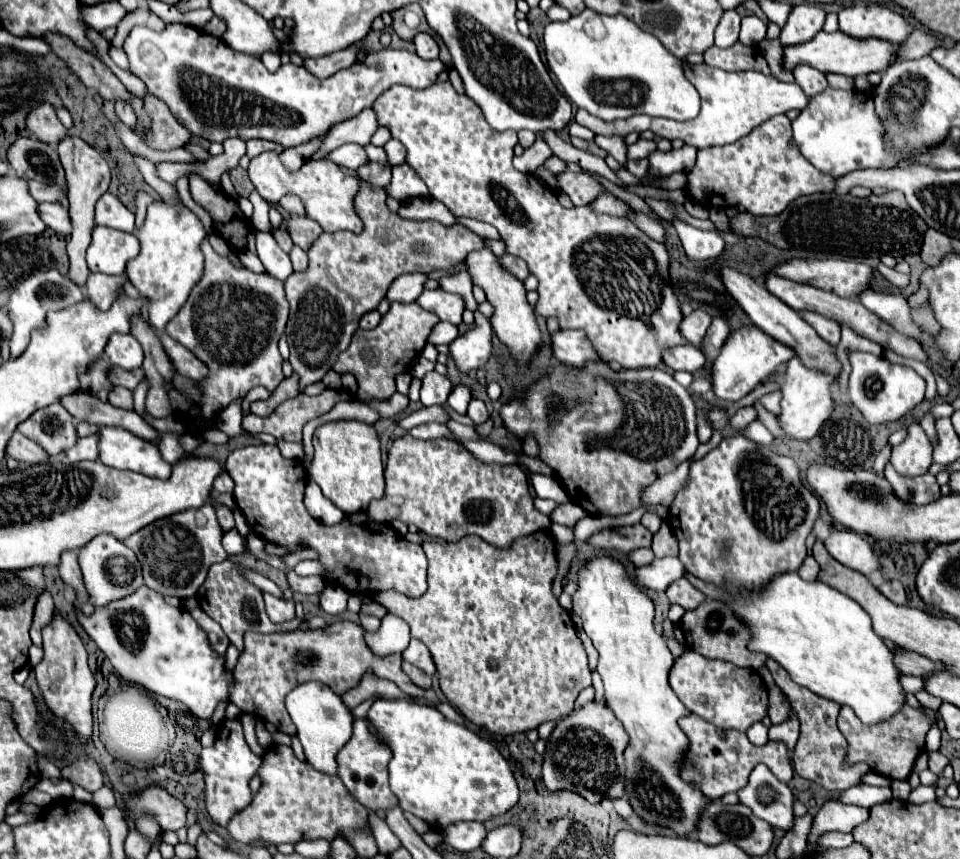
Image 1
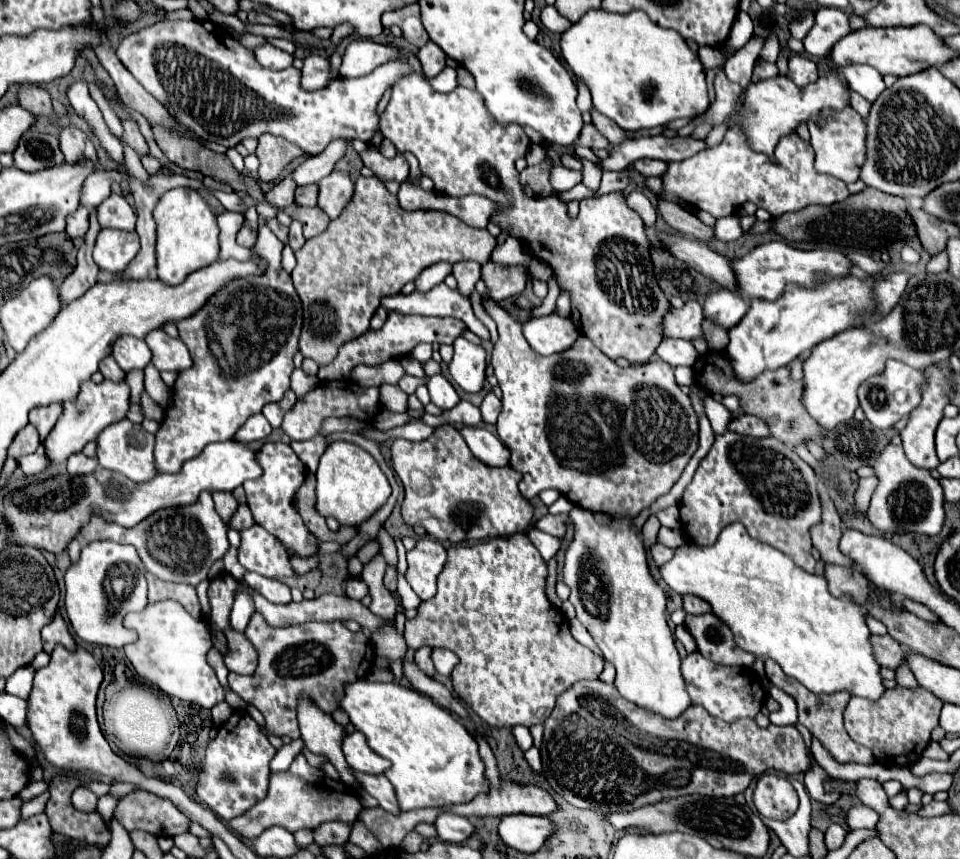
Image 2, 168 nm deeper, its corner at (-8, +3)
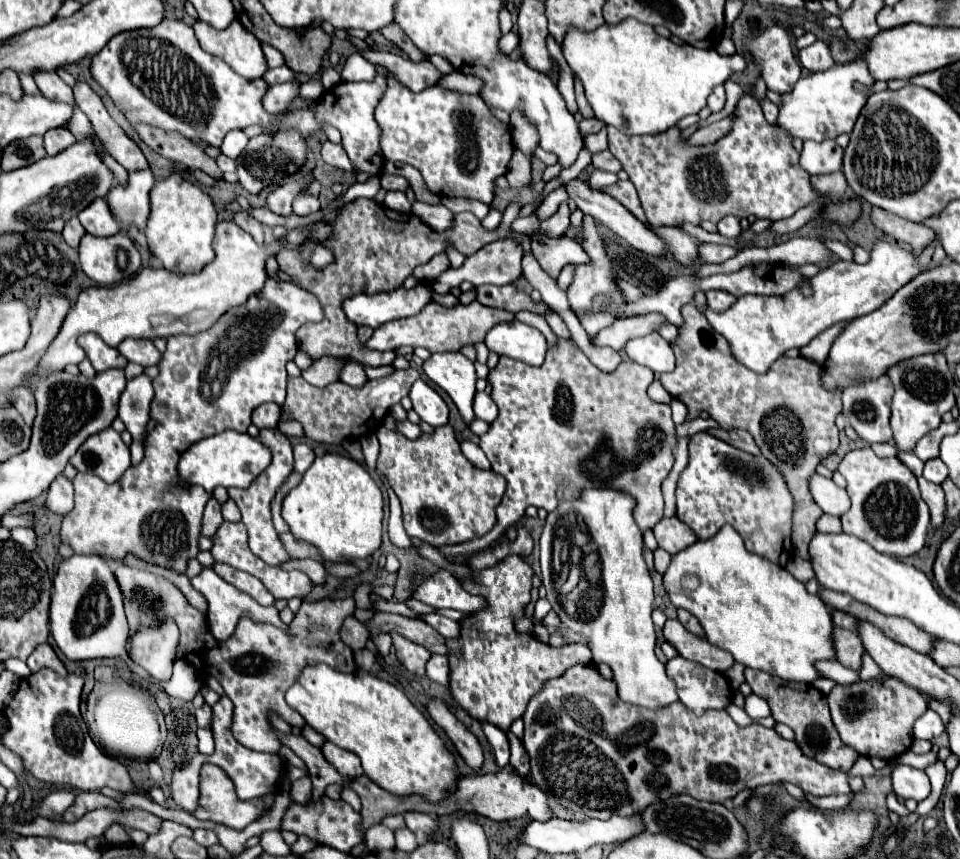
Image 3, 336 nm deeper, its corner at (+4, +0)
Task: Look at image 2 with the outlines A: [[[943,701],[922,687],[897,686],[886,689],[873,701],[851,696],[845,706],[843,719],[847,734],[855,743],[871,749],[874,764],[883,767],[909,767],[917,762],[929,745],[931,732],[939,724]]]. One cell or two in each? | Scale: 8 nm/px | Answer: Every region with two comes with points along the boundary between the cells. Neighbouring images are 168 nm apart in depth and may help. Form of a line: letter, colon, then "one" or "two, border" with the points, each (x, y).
A: one

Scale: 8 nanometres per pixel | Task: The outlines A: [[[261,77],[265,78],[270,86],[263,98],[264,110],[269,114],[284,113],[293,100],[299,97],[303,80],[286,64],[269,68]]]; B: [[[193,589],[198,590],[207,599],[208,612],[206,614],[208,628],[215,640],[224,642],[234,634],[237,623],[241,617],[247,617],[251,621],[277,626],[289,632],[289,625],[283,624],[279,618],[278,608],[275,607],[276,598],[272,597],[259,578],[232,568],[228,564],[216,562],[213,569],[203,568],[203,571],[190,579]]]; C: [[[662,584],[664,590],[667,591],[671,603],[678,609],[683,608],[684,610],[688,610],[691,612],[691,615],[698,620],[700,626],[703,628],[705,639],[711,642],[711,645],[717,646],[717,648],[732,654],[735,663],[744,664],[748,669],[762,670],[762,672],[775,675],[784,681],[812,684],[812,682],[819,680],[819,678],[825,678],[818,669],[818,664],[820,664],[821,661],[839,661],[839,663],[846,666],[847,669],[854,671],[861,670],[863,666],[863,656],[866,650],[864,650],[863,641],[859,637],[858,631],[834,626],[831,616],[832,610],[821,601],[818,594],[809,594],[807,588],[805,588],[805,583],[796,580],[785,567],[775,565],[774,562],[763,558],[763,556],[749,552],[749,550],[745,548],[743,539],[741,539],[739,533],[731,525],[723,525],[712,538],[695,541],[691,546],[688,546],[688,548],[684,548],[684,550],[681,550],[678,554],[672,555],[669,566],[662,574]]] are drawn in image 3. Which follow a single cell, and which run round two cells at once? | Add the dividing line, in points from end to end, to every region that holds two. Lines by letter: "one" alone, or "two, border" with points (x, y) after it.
A: two, border (299, 78), (292, 81), (273, 83), (270, 86)
B: two, border (211, 569), (223, 580), (248, 593), (263, 605), (274, 605)
C: two, border (835, 626), (831, 636), (838, 660)

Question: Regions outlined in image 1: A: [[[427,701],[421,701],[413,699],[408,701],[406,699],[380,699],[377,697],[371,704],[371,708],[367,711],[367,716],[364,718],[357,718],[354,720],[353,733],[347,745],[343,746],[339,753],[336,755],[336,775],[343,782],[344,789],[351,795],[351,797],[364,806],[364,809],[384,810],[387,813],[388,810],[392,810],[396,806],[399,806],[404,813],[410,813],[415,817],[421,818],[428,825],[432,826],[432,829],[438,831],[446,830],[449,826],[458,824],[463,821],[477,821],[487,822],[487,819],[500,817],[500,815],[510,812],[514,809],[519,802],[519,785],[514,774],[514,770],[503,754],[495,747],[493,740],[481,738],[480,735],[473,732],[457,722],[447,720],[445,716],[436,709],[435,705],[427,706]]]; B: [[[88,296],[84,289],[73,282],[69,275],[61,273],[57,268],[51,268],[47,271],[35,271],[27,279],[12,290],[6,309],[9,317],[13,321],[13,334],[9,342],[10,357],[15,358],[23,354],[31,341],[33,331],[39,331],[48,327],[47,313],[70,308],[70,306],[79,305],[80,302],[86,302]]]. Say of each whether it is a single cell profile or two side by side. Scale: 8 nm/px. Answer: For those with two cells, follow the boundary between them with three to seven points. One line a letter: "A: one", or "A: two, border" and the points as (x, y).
A: two, border (367, 717), (371, 727), (390, 748), (391, 757), (387, 765), (387, 781), (399, 805)
B: one

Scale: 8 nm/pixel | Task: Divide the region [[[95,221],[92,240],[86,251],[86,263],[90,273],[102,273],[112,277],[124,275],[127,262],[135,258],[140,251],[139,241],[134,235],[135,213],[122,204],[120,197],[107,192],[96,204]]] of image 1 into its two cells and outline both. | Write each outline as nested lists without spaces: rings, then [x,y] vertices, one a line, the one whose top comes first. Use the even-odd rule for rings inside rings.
[[[109,192],[103,194],[96,204],[95,221],[96,225],[122,230],[122,232],[136,231],[135,213],[122,204],[120,197]]]
[[[95,225],[86,251],[86,263],[90,273],[118,277],[124,275],[127,262],[135,258],[139,251],[139,241],[134,233]]]

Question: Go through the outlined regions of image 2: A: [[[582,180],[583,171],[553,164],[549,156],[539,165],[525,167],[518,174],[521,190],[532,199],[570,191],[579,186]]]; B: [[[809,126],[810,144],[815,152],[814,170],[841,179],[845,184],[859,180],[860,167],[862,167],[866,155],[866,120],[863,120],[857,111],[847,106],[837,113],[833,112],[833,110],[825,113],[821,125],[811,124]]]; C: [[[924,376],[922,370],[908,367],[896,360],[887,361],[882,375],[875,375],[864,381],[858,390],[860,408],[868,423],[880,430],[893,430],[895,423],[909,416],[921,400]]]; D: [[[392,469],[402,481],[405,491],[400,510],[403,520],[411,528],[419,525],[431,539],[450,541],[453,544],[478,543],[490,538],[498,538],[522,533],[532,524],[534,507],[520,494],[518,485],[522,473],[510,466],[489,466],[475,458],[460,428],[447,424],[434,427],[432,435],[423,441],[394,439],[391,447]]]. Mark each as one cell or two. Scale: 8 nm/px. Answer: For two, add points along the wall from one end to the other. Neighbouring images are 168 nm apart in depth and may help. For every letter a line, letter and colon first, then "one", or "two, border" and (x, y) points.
A: two, border (552, 163), (550, 168), (550, 185), (556, 193)
B: one
C: one
D: one

